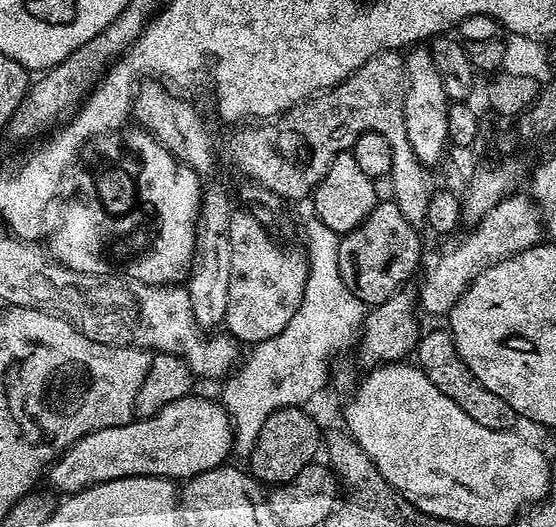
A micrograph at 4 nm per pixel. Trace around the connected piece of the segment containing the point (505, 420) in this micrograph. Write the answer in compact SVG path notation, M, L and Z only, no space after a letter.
M450 329L431 330L426 334L427 331L417 342L417 365L425 372L425 376L429 376L429 380L433 380L433 384L437 384L437 388L445 392L445 396L449 396L449 400L453 400L453 404L457 404L457 408L465 412L465 416L473 416L477 424L485 424L485 428L494 430L511 430L514 422L517 422L515 410L509 408L509 404L505 404L501 396L489 392L489 388L485 388L485 384L481 384L481 380L477 380L473 372L469 372L465 360L461 360L457 352Z

